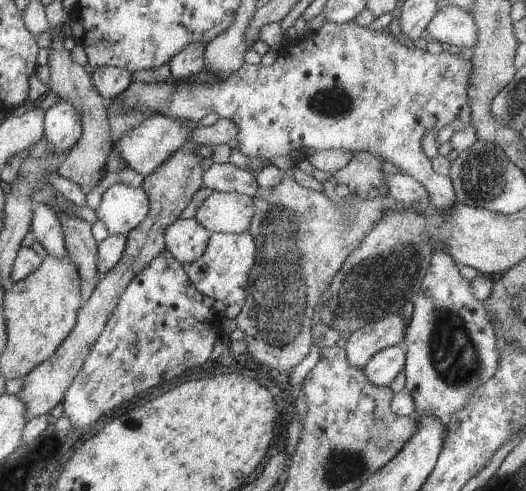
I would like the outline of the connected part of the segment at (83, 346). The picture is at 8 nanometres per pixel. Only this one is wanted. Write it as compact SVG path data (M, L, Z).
M186 141L160 167L156 167L152 173L144 176L141 186L146 197L148 197L148 201L150 201L150 209L146 219L126 236L125 251L117 263L117 267L105 273L98 285L94 287L92 295L84 300L84 305L77 316L77 325L73 331L69 333L65 341L62 341L52 357L37 365L26 375L26 381L24 381L24 385L22 385L17 396L26 405L28 420L50 413L50 410L54 409L64 399L66 389L73 384L78 373L81 372L82 364L90 355L90 349L94 347L98 337L105 331L110 316L116 311L122 293L136 279L138 273L146 269L153 260L161 255L162 249L164 249L164 231L180 217L180 213L188 207L192 195L202 187L200 163L204 159L200 159L200 154L194 153L197 146L196 143Z

